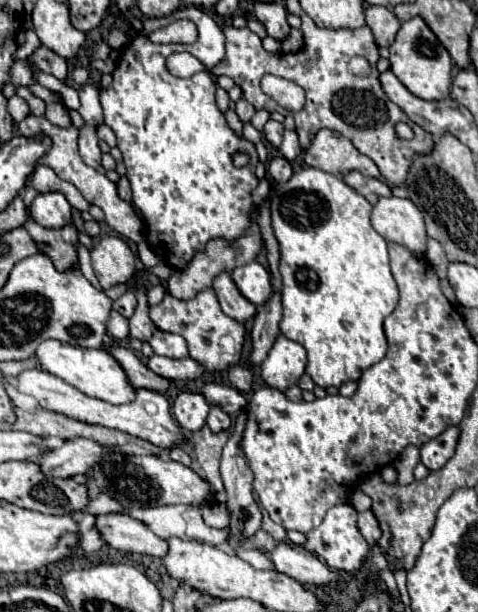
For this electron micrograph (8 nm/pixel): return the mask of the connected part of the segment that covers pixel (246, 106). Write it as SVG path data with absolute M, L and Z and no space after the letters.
M240 99L236 103L236 115L240 117L242 123L250 123L250 119L254 117L254 113L256 113L256 109L250 103L246 103L246 99Z

